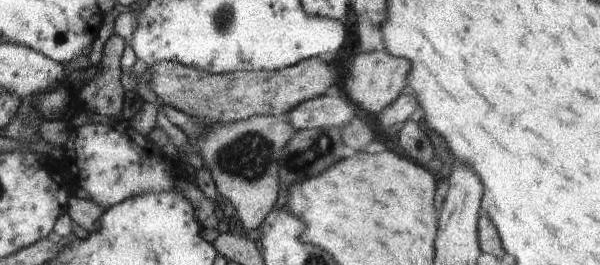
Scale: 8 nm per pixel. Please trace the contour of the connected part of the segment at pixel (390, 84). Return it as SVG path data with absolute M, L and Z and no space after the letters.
M388 51L359 53L352 60L352 68L346 70L342 80L342 94L354 104L360 106L368 114L378 114L385 106L394 102L406 86L406 74L410 70L410 62L400 60Z

